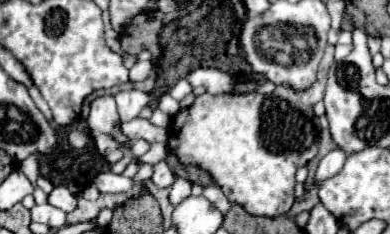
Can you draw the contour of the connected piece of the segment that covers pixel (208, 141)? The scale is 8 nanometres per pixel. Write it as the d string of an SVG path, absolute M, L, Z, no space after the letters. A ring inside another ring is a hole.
M327 46L325 56L317 70L317 80L311 84L311 88L307 88L305 92L299 92L299 94L295 90L291 90L291 86L277 86L271 98L257 94L257 92L243 94L243 96L233 96L233 94L219 94L219 96L201 94L197 96L193 106L181 110L173 118L173 126L169 132L171 152L177 154L177 158L183 166L193 164L193 166L207 170L211 174L211 178L215 180L215 184L227 194L227 198L235 204L241 204L249 214L267 216L267 218L287 214L295 202L295 194L293 194L295 172L301 164L305 166L313 156L317 156L317 150L319 150L321 128L319 128L319 120L315 122L313 104L323 98L327 70L331 64L333 64L333 46ZM265 112L267 112L267 148L263 146L263 140L261 140L261 126L263 126Z

